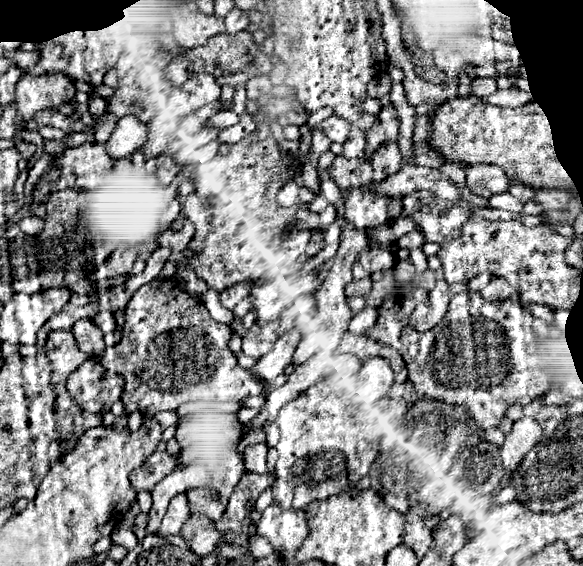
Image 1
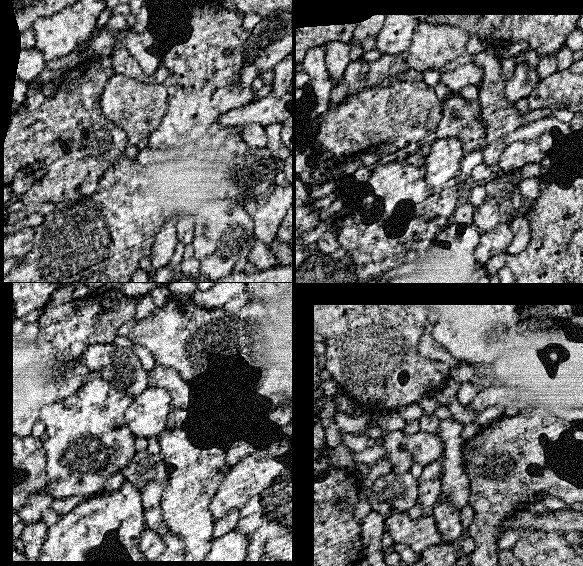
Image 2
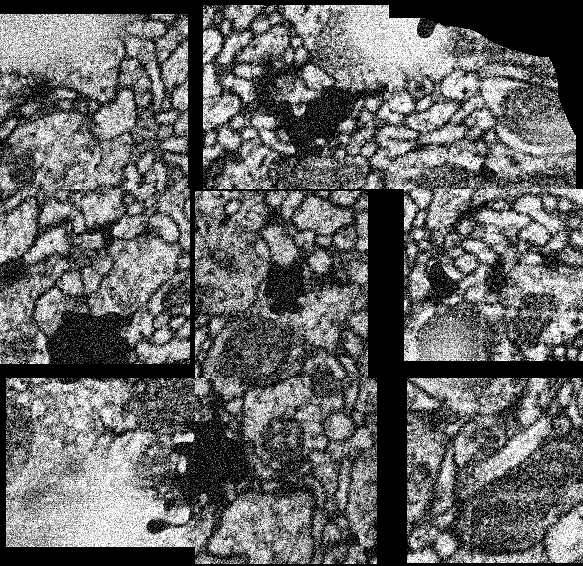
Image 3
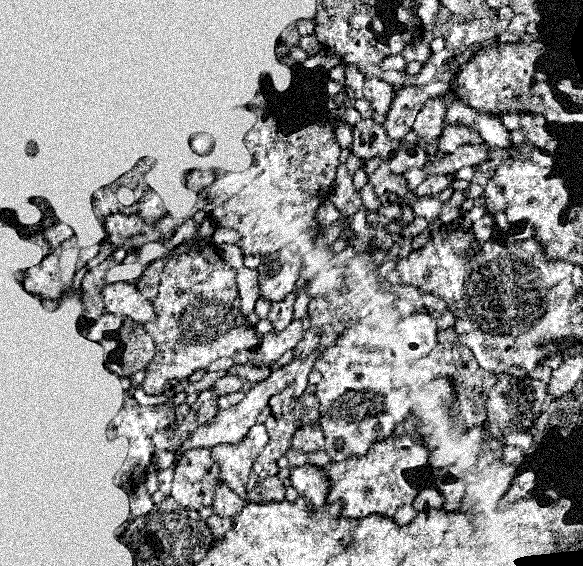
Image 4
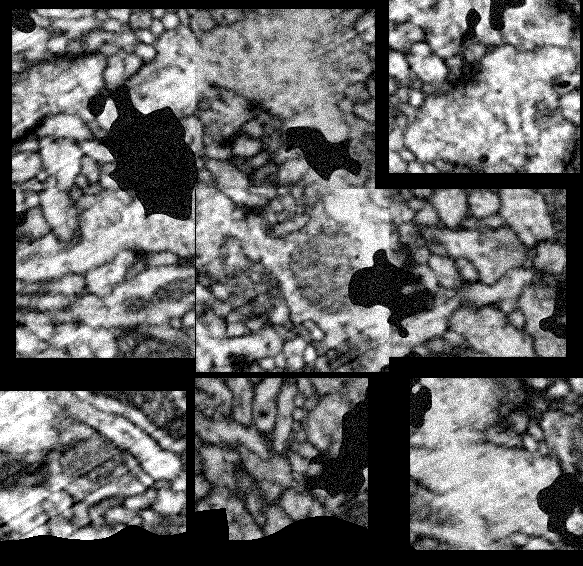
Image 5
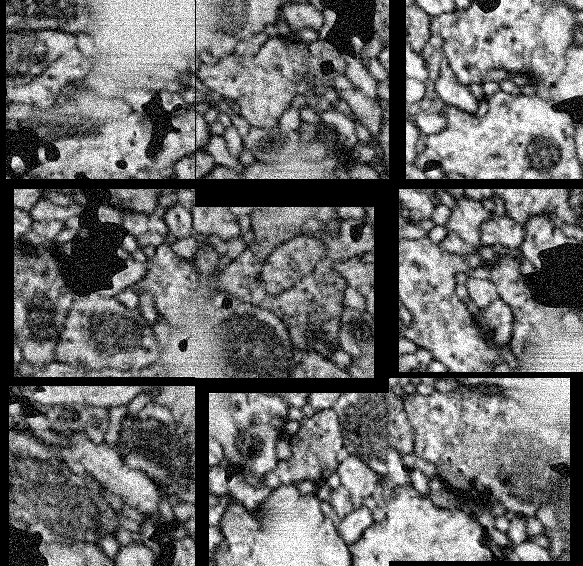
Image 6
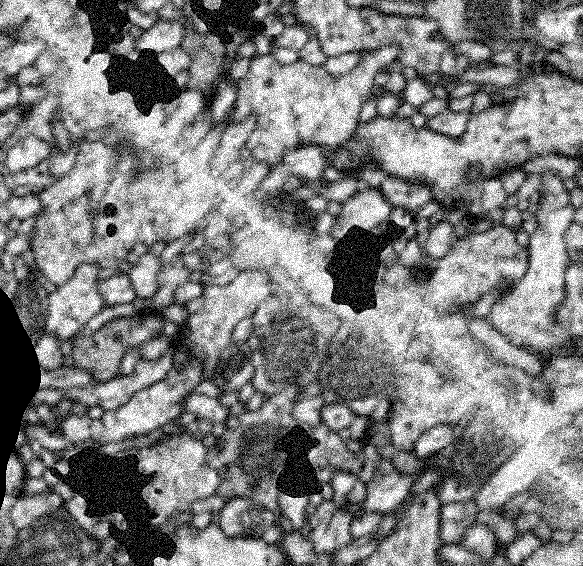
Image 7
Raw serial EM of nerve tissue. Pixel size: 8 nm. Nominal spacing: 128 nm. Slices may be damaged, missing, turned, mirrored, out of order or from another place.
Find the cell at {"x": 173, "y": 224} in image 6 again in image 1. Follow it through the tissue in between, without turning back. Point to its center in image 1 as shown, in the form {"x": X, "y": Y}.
{"x": 387, "y": 160}

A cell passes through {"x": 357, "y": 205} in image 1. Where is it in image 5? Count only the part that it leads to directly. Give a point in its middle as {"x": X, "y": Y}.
{"x": 226, "y": 182}

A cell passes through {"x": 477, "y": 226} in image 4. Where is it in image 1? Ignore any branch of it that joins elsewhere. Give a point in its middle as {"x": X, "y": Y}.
{"x": 428, "y": 316}

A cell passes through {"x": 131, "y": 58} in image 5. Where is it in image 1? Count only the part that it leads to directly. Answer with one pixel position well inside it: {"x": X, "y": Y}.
{"x": 338, "y": 128}

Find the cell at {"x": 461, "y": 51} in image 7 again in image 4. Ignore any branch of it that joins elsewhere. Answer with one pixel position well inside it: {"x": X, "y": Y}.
{"x": 497, "y": 0}

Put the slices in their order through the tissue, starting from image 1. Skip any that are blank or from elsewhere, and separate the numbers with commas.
1, 4, 2, 3, 6, 7, 5

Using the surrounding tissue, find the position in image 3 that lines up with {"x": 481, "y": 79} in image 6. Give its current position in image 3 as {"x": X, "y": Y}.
{"x": 85, "y": 101}

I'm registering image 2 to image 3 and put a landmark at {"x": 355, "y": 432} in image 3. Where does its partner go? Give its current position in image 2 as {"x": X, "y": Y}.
{"x": 160, "y": 437}

